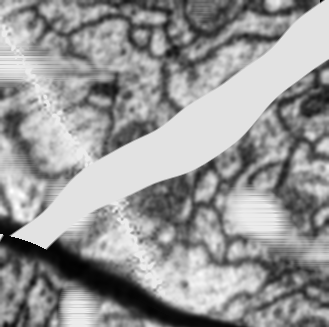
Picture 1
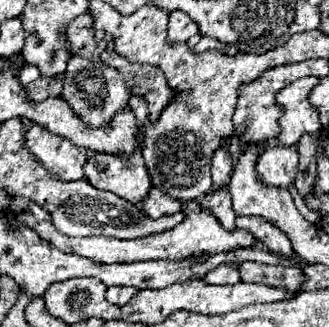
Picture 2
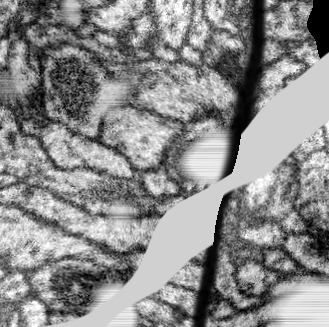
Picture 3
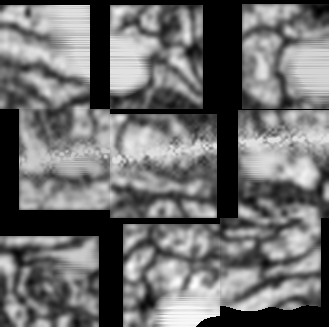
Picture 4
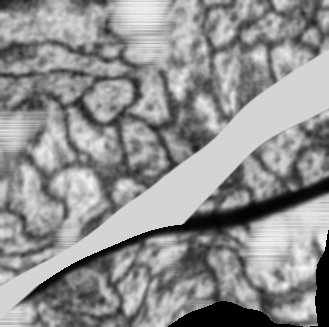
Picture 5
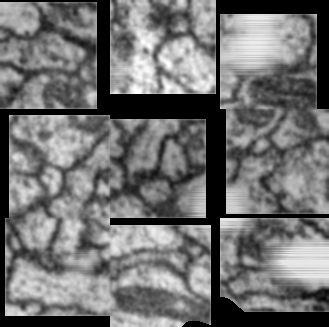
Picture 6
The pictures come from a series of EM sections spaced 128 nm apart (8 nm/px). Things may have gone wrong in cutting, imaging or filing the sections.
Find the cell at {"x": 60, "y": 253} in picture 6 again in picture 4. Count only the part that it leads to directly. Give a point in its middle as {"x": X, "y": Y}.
{"x": 299, "y": 213}

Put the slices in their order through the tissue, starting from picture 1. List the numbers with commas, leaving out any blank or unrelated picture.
1, 2, 3, 4, 5, 6

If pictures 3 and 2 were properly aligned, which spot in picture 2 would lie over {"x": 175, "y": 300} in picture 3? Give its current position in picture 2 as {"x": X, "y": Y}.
{"x": 140, "y": 272}

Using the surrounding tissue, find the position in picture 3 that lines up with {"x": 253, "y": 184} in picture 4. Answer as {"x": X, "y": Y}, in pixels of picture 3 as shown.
{"x": 244, "y": 245}

